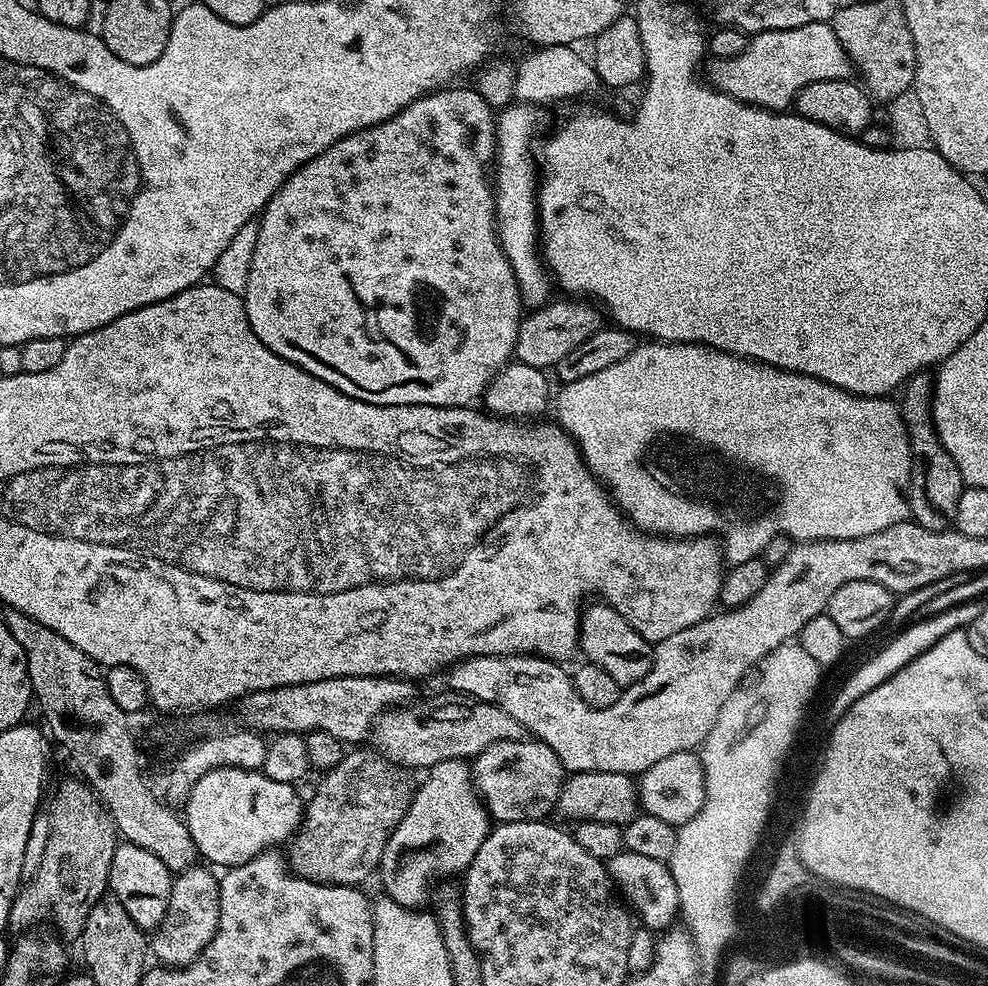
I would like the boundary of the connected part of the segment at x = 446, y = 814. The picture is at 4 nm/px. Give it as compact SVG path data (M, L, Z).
M465 761L438 762L427 769L425 776L413 791L406 814L390 834L378 869L383 895L410 909L419 909L427 900L429 903L428 884L467 872L490 831L488 809L472 783L472 770Z

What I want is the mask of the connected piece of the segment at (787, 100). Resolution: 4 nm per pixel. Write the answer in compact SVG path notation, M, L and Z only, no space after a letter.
M828 22L807 24L790 30L766 30L755 33L749 39L746 50L742 50L742 54L725 60L713 59L711 63L706 68L706 80L711 87L733 96L735 100L743 100L746 104L773 110L787 109L795 101L796 95L816 80L847 80L854 72L852 59L846 54L842 42L838 42L838 34L834 34L831 23Z

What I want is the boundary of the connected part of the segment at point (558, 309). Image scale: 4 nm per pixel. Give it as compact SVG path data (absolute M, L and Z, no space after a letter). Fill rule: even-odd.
M560 298L564 300L549 301L545 305L529 311L521 319L518 330L518 341L515 343L513 355L524 365L534 366L535 369L554 368L558 361L576 350L586 342L591 334L604 326L603 313L597 305L590 305L589 301L580 298Z

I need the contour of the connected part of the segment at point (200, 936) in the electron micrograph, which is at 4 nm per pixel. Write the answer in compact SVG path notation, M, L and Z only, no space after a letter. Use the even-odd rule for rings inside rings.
M195 864L173 877L166 914L150 936L151 953L165 967L192 964L217 932L221 916L220 880L210 871L205 865Z

